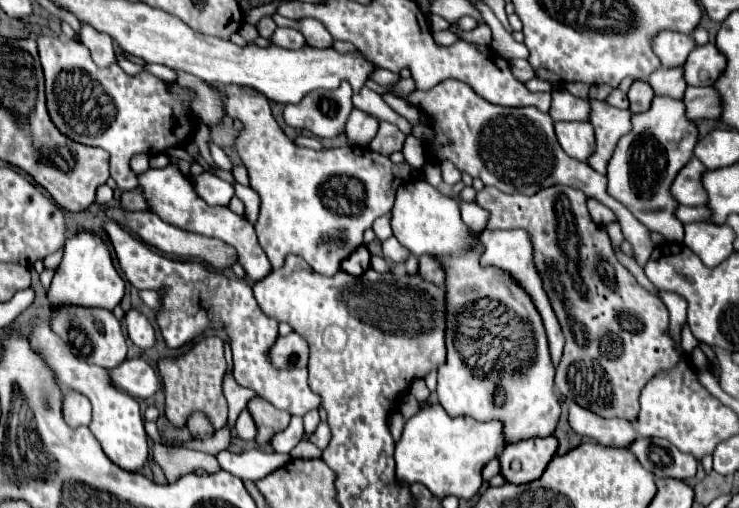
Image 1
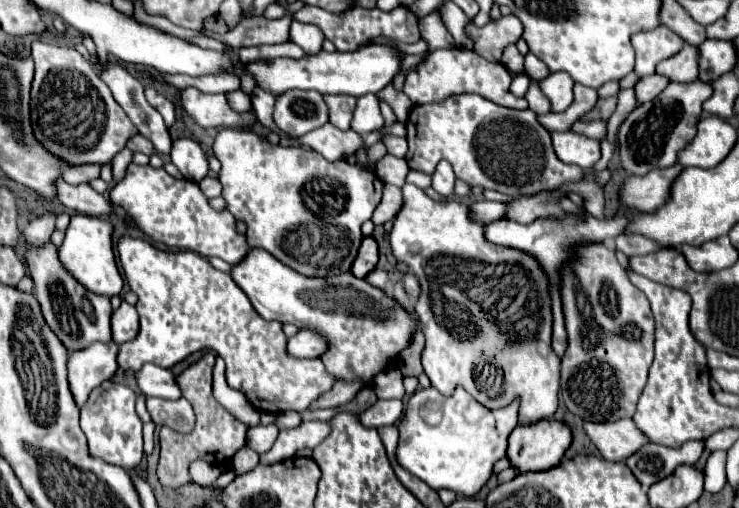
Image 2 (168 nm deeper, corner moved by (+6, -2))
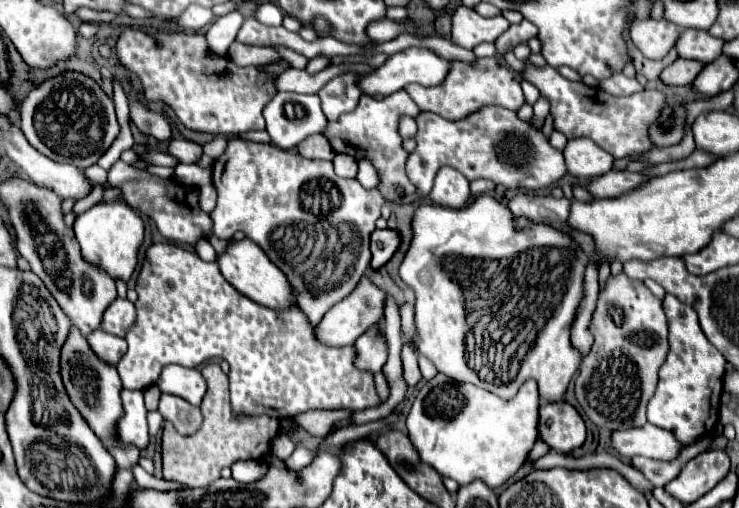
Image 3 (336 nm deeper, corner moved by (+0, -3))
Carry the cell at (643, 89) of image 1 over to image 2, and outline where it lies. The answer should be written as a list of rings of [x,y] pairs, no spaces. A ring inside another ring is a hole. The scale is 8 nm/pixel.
[[[653,73],[653,75],[645,75],[641,77],[641,81],[635,85],[635,91],[637,91],[637,101],[641,103],[647,103],[651,99],[655,99],[665,87],[669,85],[669,79],[659,75],[659,73]]]

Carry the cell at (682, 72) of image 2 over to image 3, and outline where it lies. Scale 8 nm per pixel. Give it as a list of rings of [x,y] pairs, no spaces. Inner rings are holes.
[[[693,28],[683,30],[675,44],[679,58],[693,58],[701,64],[709,64],[713,62],[713,58],[719,58],[721,46],[723,46],[723,40],[713,38],[705,30],[693,30]]]

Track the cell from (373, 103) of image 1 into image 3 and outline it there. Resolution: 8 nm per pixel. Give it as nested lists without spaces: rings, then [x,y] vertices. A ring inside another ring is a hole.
[[[399,90],[397,94],[385,96],[381,100],[363,94],[359,100],[359,106],[353,112],[343,114],[337,122],[329,122],[329,126],[325,130],[325,136],[335,152],[349,154],[353,158],[367,156],[373,162],[373,166],[377,168],[377,172],[381,176],[379,190],[385,196],[385,200],[397,200],[395,184],[401,184],[405,188],[405,194],[421,196],[421,192],[407,180],[407,174],[405,174],[407,152],[401,148],[401,138],[397,134],[399,116],[403,116],[403,114],[407,114],[411,118],[417,118],[417,114],[419,114],[417,104],[409,98],[409,94],[405,90]]]

